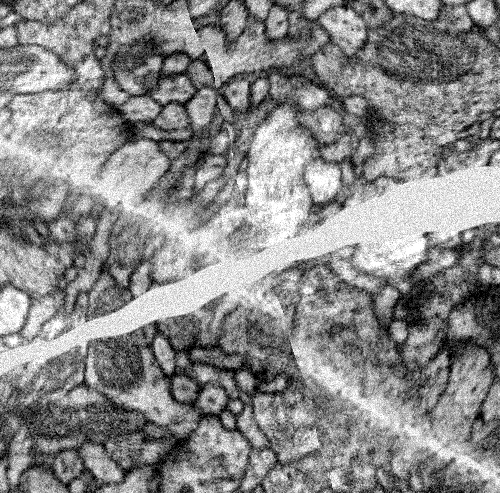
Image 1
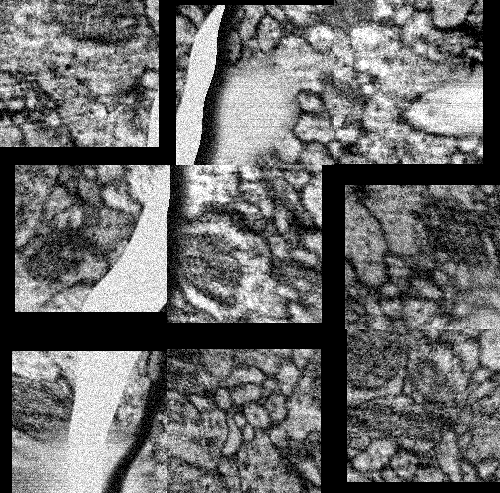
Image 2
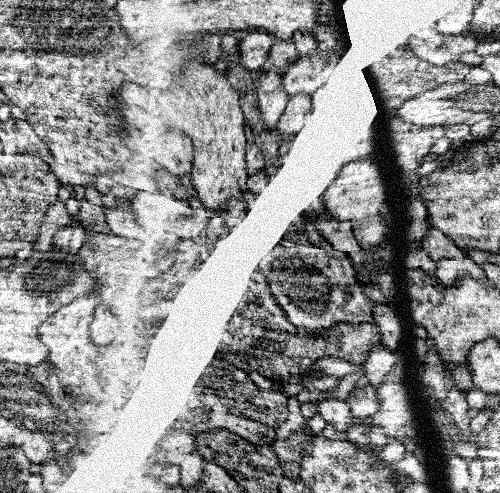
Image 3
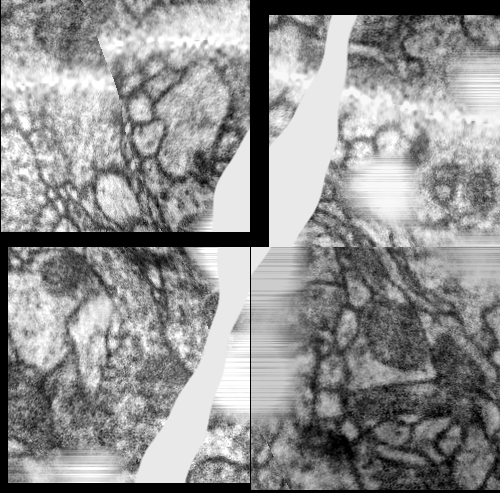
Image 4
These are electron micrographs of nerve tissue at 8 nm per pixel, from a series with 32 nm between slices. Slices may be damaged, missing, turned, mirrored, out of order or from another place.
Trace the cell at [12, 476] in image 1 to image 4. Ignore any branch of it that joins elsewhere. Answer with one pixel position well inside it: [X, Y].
[488, 410]

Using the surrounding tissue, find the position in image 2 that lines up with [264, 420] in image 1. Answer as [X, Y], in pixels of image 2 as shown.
[221, 433]

